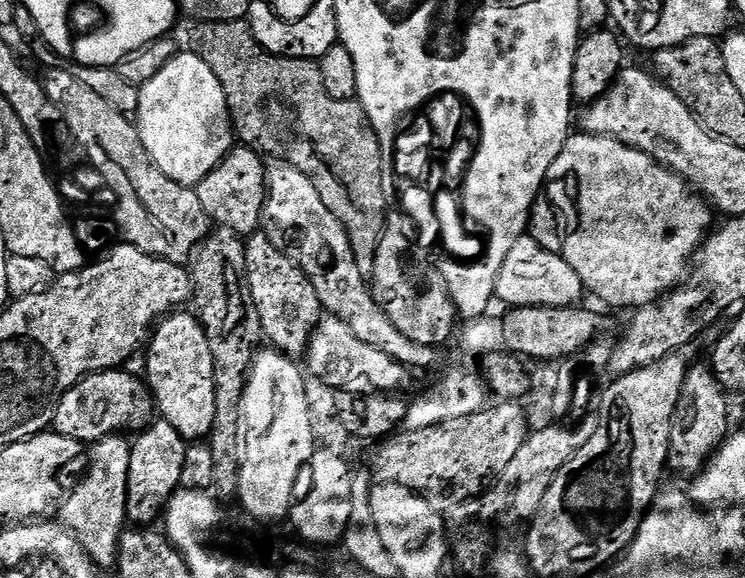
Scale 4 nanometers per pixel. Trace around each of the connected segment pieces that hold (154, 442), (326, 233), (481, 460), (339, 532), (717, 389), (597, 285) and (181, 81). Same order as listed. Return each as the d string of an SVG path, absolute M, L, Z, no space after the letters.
M163 418L157 419L155 422L148 425L135 437L132 444L132 454L130 460L130 482L128 483L128 518L133 525L136 526L152 526L157 522L156 519L161 519L162 513L167 509L168 501L172 499L173 494L181 487L180 479L182 478L182 466L186 466L186 450L188 449L189 441L182 438L182 434L178 434L178 430L174 430L174 426L170 426L170 422L166 422Z
M273 159L266 168L268 174L268 202L264 205L264 220L266 221L266 235L272 239L274 244L289 246L292 244L291 251L294 253L294 259L299 264L301 270L310 278L314 290L318 290L320 307L329 316L336 316L350 330L354 330L357 338L362 338L366 346L374 346L374 350L382 350L382 354L387 354L389 358L394 358L394 362L404 365L409 370L415 368L432 368L439 362L439 351L430 346L422 346L422 342L410 342L390 318L386 318L386 310L378 306L369 281L358 274L358 262L354 262L354 250L350 250L350 238L342 222L338 220L326 208L322 197L314 188L314 183L306 178L302 171L296 170L294 166L287 164L286 161Z
M496 402L496 405L485 407L482 412L475 412L466 418L454 418L422 430L402 430L375 445L376 453L372 456L371 475L376 484L401 484L406 490L416 492L430 506L437 510L451 510L460 504L483 496L496 477L510 466L514 454L518 454L522 442L530 435L528 416L524 413L523 403Z
M324 446L317 447L312 455L310 476L312 472L312 485L308 493L293 503L290 521L296 527L296 532L301 541L312 546L332 544L343 541L344 533L352 522L352 477L353 469L348 469L348 464L336 452Z
M691 365L683 382L682 394L675 406L674 418L671 420L670 446L668 447L667 467L685 480L695 479L703 471L704 466L712 458L717 448L727 439L728 428L728 396L711 367Z
M587 134L569 135L564 144L562 154L552 167L553 173L558 174L560 171L573 172L576 175L576 184L580 187L576 192L576 208L580 211L580 221L577 222L576 229L573 232L569 231L565 235L562 255L566 262L570 262L570 266L574 266L574 271L578 273L578 278L582 278L585 289L591 295L593 292L598 299L605 300L606 303L613 304L616 308L628 307L629 310L635 310L659 300L661 296L671 292L689 275L690 261L695 257L700 245L704 243L710 229L713 227L712 216L714 217L714 212L708 201L693 191L688 181L680 177L677 172L671 172L669 168L659 164L653 156L647 156L645 152L639 152L636 148L626 146L614 138L609 136L589 136Z
M185 50L181 56L168 60L160 69L149 75L148 81L140 88L140 105L134 117L134 123L140 130L142 146L146 146L146 154L166 174L166 178L174 178L174 182L195 186L210 174L228 157L234 147L234 129L232 116L228 112L226 94L214 78L214 70L202 62L202 58L191 50Z

